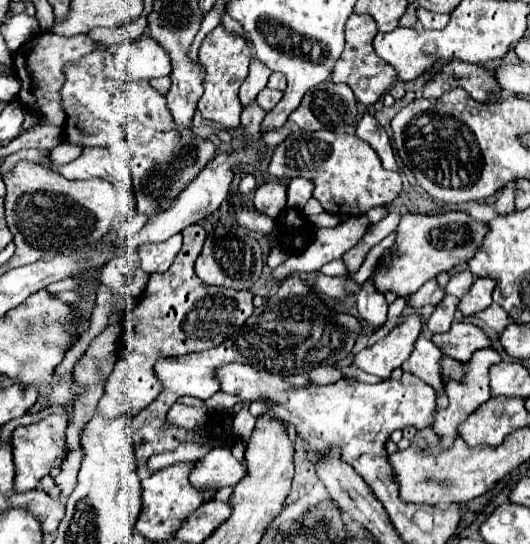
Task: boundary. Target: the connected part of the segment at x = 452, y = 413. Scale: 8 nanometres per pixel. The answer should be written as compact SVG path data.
M488 347L488 349L480 349L480 351L476 351L476 353L472 355L472 359L470 359L468 363L464 363L464 369L466 369L464 381L462 381L462 383L456 383L456 381L446 383L446 395L448 395L448 399L450 399L450 405L448 405L446 409L438 409L438 411L436 411L436 421L434 421L434 425L432 425L434 431L440 435L440 445L438 445L438 447L428 447L426 453L438 453L438 451L450 447L452 441L458 437L456 427L458 427L462 421L466 421L466 417L468 417L470 413L474 413L474 409L478 409L484 401L490 399L488 369L490 369L490 365L500 363L500 361L502 361L502 359L500 359L500 355L498 355L494 349L490 349L490 347Z

